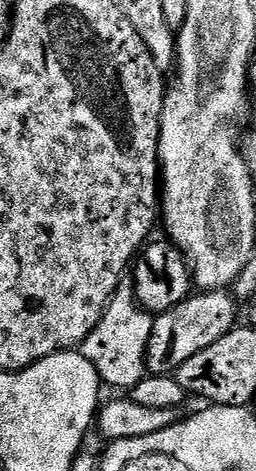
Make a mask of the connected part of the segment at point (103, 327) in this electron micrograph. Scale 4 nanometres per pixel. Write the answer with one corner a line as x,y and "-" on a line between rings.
126,276
116,288
116,294
108,304
103,318
96,324
95,330
84,340
81,347
82,356
95,366
106,387
131,390
144,378
153,322
154,317
141,308
137,301
132,277

